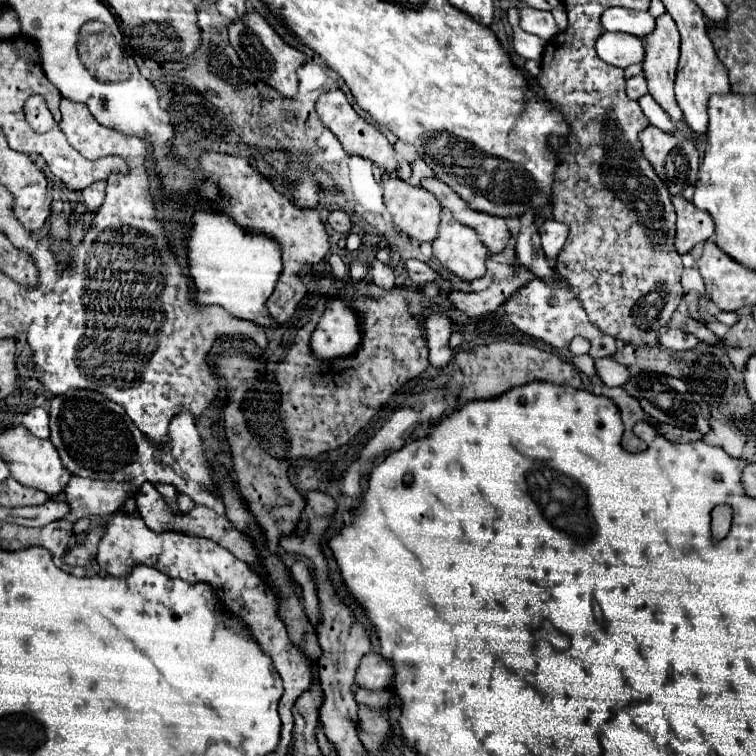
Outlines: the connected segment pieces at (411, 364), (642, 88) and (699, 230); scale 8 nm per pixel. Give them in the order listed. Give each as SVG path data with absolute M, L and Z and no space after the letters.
M350 283L344 287L344 291L348 293L350 303L358 313L360 329L364 335L360 351L356 355L332 361L320 361L312 355L308 341L318 323L318 317L322 315L324 305L320 305L318 311L314 311L312 319L298 331L296 343L290 347L288 357L284 361L270 365L262 359L252 359L236 349L216 359L216 373L228 383L228 405L224 407L224 421L226 437L232 449L234 469L238 475L238 487L248 503L248 509L256 517L258 527L262 529L268 551L272 551L274 555L280 553L280 539L294 533L296 523L306 505L304 497L288 481L286 469L290 461L298 457L314 457L322 451L346 445L390 399L390 395L394 395L404 383L420 377L428 369L428 347L424 329L408 313L406 299L398 291L390 291L382 299L358 297Z
M636 75L632 79L628 79L626 83L626 93L630 99L640 99L642 95L648 93L648 87L646 87L646 79L642 75Z
M676 195L672 197L676 209L676 237L674 247L680 255L688 253L696 243L708 241L714 235L714 223L706 211L696 209L690 201Z

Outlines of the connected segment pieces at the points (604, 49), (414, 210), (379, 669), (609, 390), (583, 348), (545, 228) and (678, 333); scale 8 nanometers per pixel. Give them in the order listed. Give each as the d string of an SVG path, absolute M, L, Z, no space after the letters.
M604 33L596 41L596 53L604 63L620 69L644 61L642 39L624 33Z
M394 173L384 175L384 203L390 211L394 223L398 229L408 235L410 239L418 243L432 243L438 235L438 221L440 221L440 203L432 193L428 193L424 187L412 187L408 181L398 179Z
M378 653L364 655L364 663L360 663L356 671L356 683L358 687L380 691L388 689L394 679L394 667Z
M602 385L602 395L608 397L608 399L612 399L616 403L616 407L620 409L620 415L622 415L622 423L624 423L624 427L626 427L628 433L632 431L634 423L646 419L644 411L636 403L636 399L632 399L622 387L606 387L606 385Z
M580 336L575 337L569 346L569 350L575 356L587 354L589 351L589 348L590 348L589 341Z
M548 219L540 227L540 235L542 235L544 255L548 259L556 259L558 251L562 249L562 245L564 245L564 241L568 237L568 225L560 223L560 221L554 221L554 219Z
M666 329L660 337L658 337L660 345L670 349L670 351L688 351L694 349L698 345L698 339L694 335L688 335L680 329Z

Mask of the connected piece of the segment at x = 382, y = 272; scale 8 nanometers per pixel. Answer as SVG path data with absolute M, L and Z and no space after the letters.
M374 261L374 263L372 263L372 267L370 267L370 275L372 275L372 281L374 281L380 289L390 291L390 289L396 287L396 283L394 283L396 275L394 275L394 271L392 271L388 265L380 263L380 261Z

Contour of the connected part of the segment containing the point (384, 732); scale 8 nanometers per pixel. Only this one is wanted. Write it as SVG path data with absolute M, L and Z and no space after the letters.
M358 705L358 725L360 725L360 741L364 743L364 747L370 753L378 753L382 751L382 743L384 737L390 735L390 723L388 719L380 713L374 711L366 705Z

